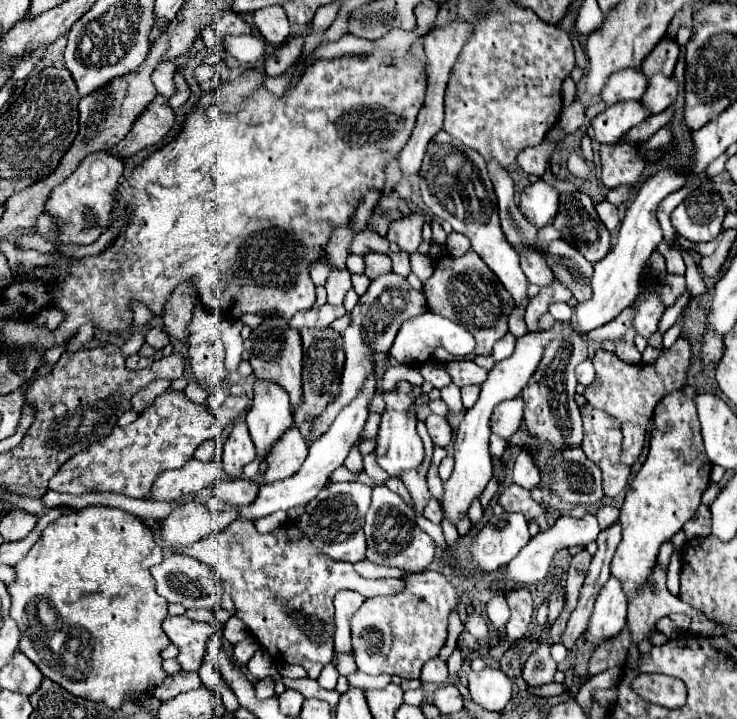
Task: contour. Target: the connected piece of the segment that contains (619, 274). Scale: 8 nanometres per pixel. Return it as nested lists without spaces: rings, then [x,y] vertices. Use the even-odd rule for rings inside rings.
[[[663,168],[655,176],[647,178],[641,184],[637,198],[627,208],[627,214],[621,222],[617,244],[609,250],[609,254],[603,260],[599,260],[595,264],[595,274],[591,280],[593,298],[579,304],[575,310],[575,316],[577,316],[575,326],[579,332],[591,332],[591,330],[611,322],[613,318],[617,318],[621,314],[621,310],[625,310],[627,306],[631,306],[635,302],[635,298],[639,294],[639,278],[643,274],[643,268],[647,266],[647,260],[653,254],[653,250],[657,248],[657,244],[663,240],[663,230],[655,218],[655,208],[667,194],[679,190],[685,180],[687,180],[685,174],[671,170],[671,168]]]

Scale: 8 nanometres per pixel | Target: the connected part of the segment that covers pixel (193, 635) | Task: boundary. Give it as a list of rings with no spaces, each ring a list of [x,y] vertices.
[[[167,616],[163,620],[163,630],[169,640],[179,648],[177,660],[183,670],[197,672],[205,662],[207,642],[215,632],[215,626],[189,620],[187,616]]]

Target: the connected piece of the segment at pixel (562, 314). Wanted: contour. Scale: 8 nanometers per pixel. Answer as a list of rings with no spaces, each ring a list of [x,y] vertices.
[[[555,302],[555,304],[551,304],[549,306],[549,312],[551,312],[551,316],[553,318],[559,318],[559,320],[571,320],[571,308],[567,306],[567,304],[563,304],[563,302]]]

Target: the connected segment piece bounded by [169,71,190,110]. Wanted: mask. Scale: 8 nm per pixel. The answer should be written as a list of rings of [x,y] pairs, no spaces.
[[[175,71],[174,82],[177,92],[169,99],[169,104],[174,110],[180,108],[190,97],[190,90],[185,82],[184,77]]]

